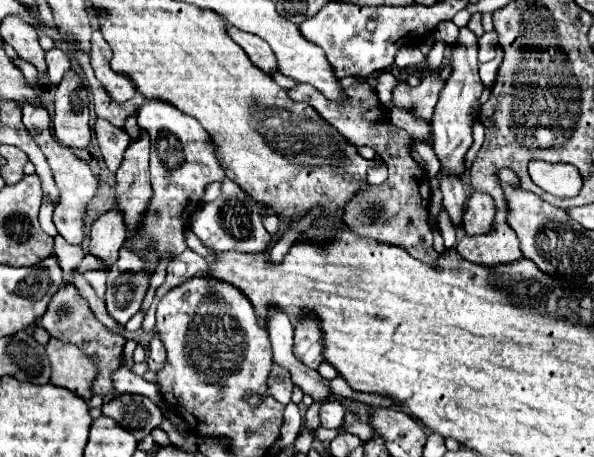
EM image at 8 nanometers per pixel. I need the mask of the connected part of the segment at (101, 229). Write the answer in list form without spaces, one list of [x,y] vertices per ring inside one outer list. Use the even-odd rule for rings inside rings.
[[[114,204],[92,224],[88,252],[104,260],[110,268],[118,260],[118,250],[126,240],[126,234],[128,228],[124,226],[124,214],[120,214],[120,208]]]

